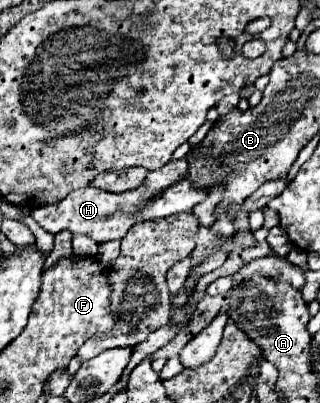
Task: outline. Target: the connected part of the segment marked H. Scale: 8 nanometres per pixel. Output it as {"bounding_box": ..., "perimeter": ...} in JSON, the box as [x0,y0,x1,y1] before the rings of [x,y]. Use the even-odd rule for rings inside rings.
{"bounding_box":[32,160,188,244],"perimeter":[[[170,160],[162,168],[150,170],[148,178],[144,180],[144,184],[140,188],[130,190],[130,192],[122,192],[122,194],[110,194],[110,192],[92,188],[92,186],[78,188],[56,204],[44,204],[44,206],[34,208],[32,218],[53,235],[62,230],[70,230],[72,234],[84,234],[98,244],[108,242],[108,240],[120,240],[130,230],[130,226],[134,226],[138,222],[138,220],[130,218],[130,212],[134,212],[134,208],[138,204],[142,204],[144,200],[148,200],[150,196],[156,196],[158,192],[162,192],[162,188],[168,188],[170,184],[178,182],[180,178],[186,178],[186,170],[188,170],[186,160]]]}

